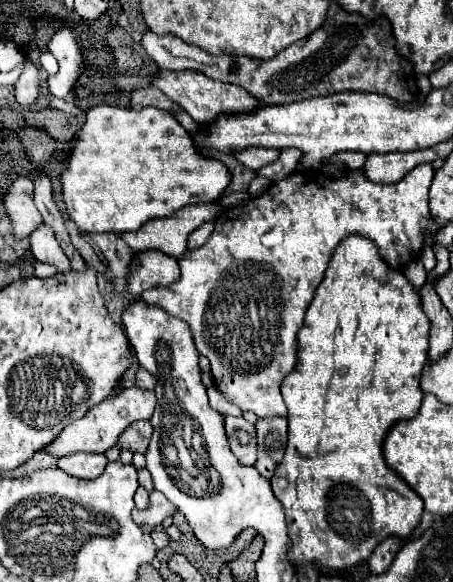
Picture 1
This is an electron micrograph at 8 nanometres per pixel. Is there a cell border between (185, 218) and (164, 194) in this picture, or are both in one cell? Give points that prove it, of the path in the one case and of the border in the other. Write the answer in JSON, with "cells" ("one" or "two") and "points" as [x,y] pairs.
{"cells":"two","points":[[121,234],[137,231],[148,221],[171,217],[185,206],[216,202]]}

